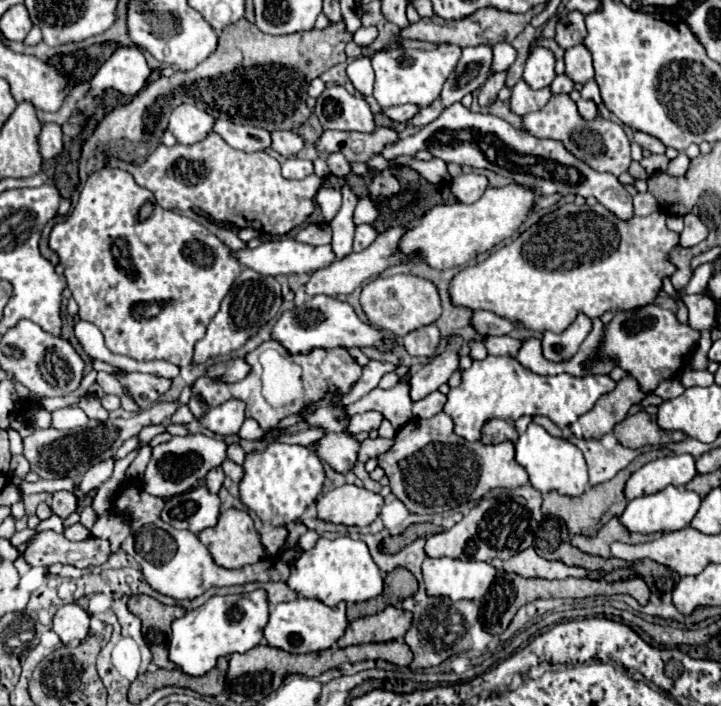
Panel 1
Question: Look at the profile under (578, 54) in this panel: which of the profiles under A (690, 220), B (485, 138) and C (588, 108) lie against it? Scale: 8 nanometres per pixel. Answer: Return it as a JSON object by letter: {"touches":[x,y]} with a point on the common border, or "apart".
{"A":"apart","B":"apart","C":"apart"}

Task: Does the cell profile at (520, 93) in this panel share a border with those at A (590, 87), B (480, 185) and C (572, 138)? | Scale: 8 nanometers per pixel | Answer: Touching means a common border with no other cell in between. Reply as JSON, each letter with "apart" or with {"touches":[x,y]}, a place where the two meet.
{"A":"apart","B":"apart","C":{"touches":[540,109]}}

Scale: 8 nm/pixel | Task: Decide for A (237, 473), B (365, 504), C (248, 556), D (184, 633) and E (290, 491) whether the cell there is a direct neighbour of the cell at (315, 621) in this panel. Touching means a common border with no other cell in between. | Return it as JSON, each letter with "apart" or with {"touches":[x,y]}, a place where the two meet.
{"A":"apart","B":"apart","C":"apart","D":{"touches":[265,625]},"E":"apart"}

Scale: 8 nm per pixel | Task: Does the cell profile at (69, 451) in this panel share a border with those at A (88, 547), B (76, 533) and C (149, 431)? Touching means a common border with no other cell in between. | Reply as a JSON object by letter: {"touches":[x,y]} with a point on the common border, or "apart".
{"A":"apart","B":"apart","C":{"touches":[151,423]}}

